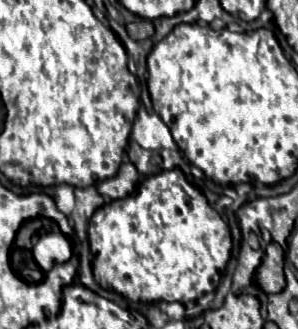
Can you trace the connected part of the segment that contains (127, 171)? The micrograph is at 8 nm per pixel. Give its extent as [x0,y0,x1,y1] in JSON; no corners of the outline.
[97,162,139,200]

